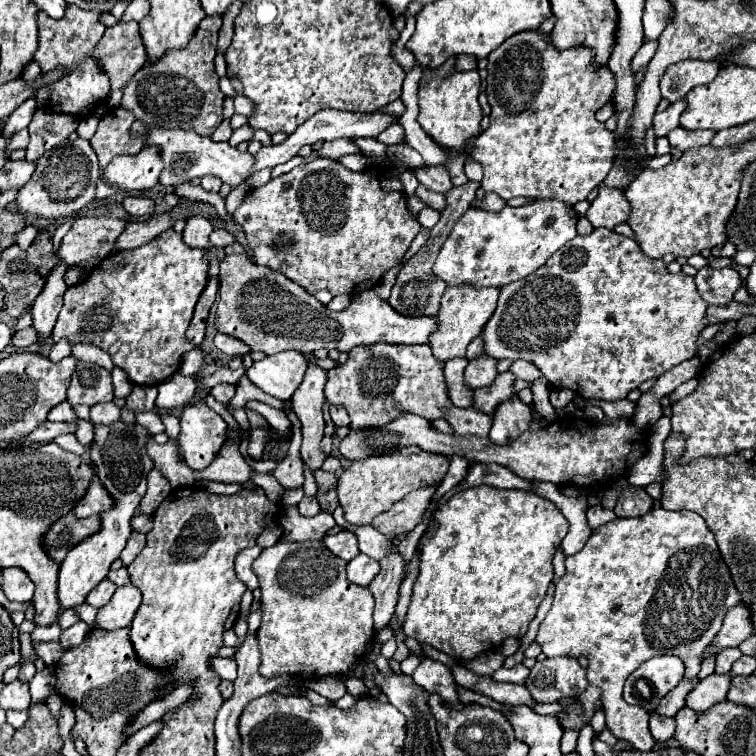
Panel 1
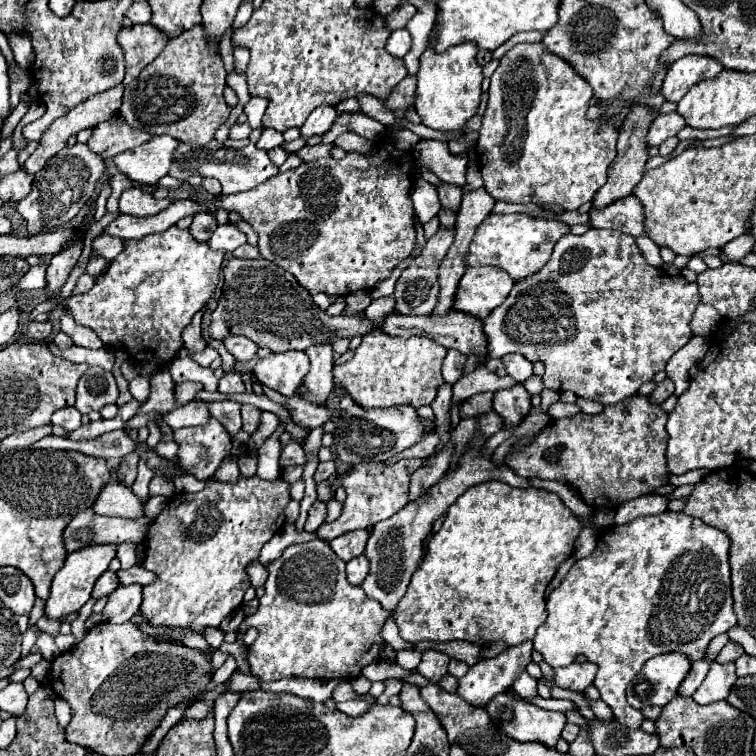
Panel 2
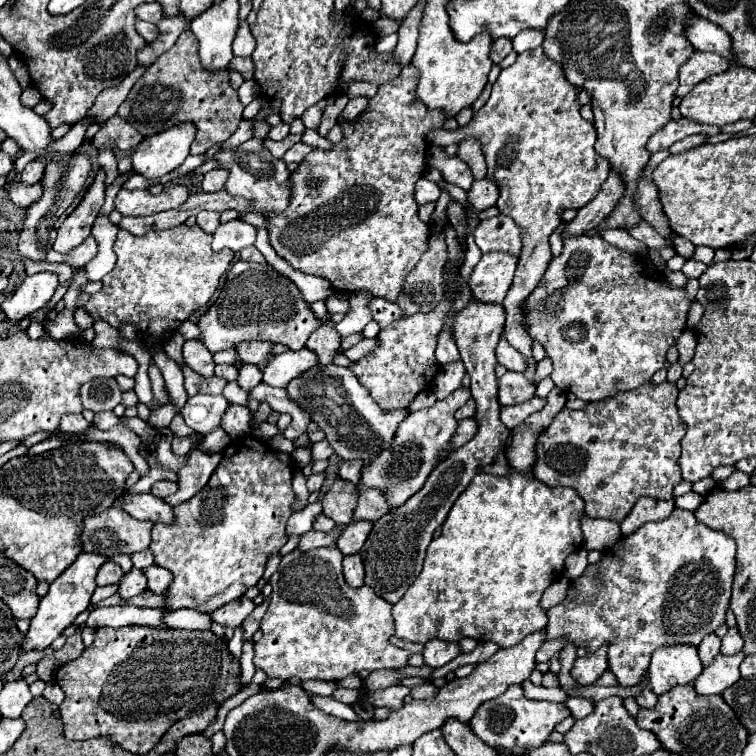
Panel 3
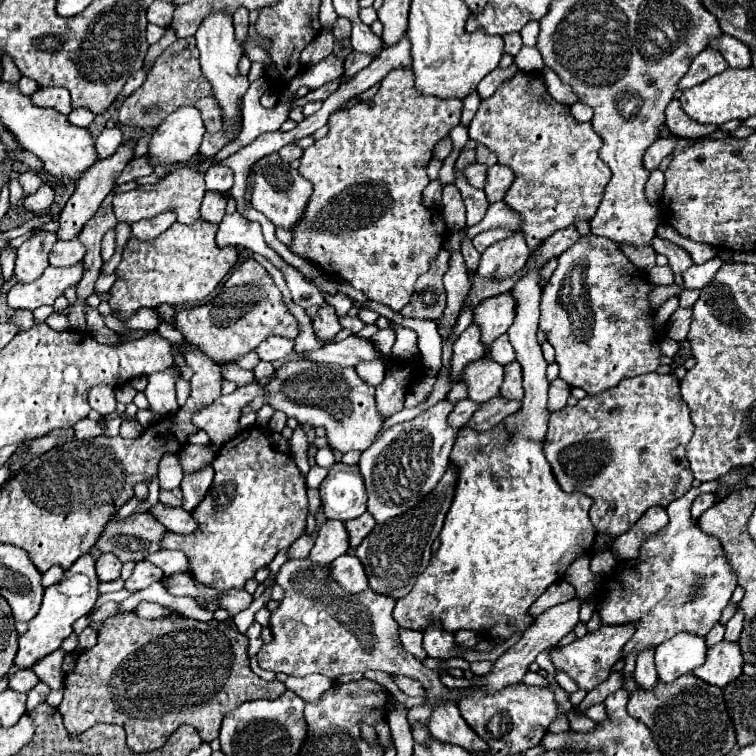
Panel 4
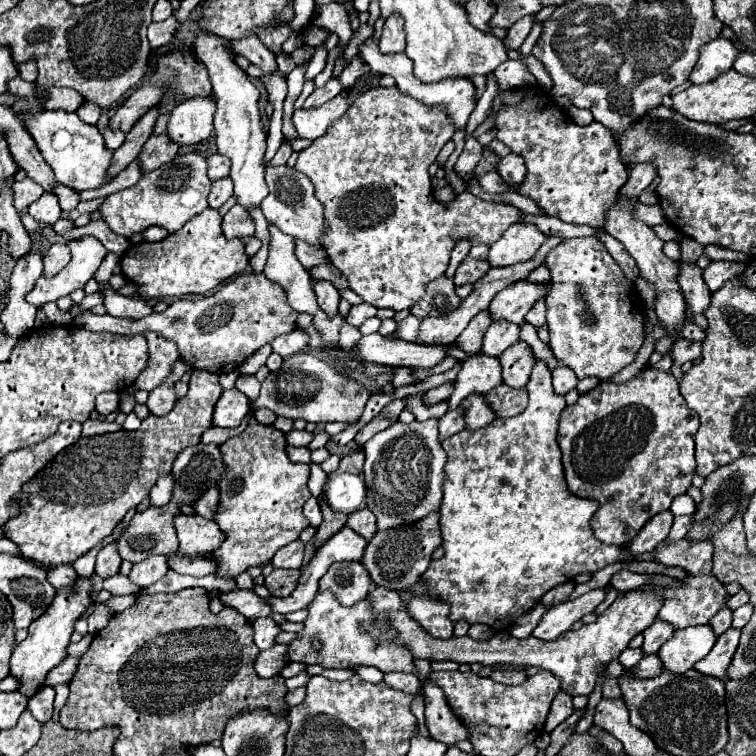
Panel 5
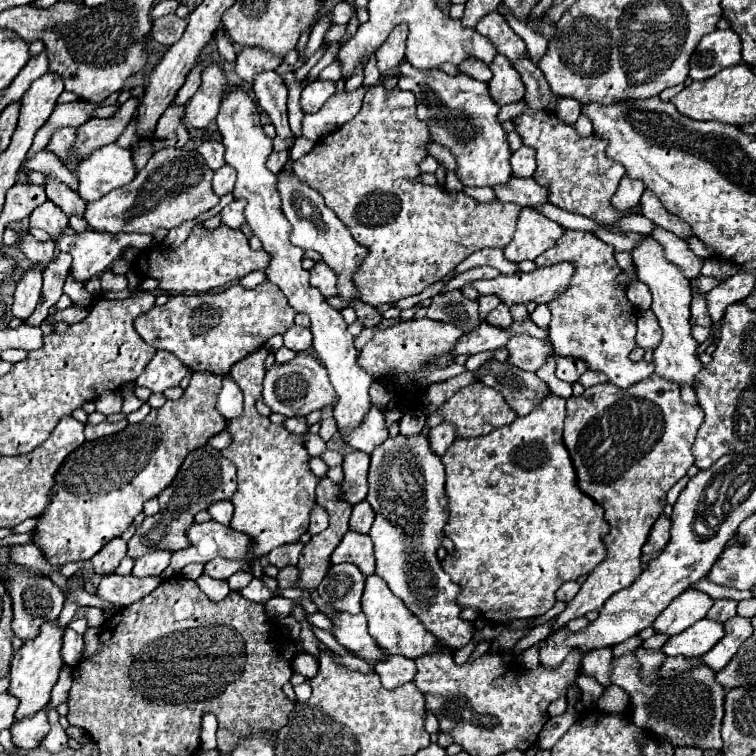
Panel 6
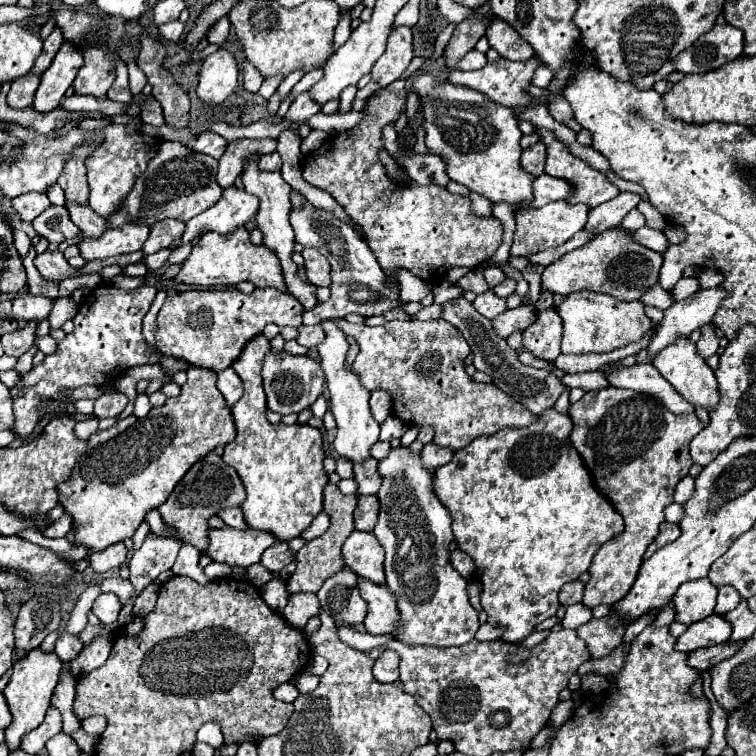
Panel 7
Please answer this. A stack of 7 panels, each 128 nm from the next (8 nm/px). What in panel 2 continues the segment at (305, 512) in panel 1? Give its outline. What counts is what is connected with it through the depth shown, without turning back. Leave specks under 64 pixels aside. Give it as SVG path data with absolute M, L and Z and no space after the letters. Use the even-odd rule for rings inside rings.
M316 500L312 504L312 508L308 510L308 520L304 524L304 530L306 532L316 532L318 526L324 522L324 518L326 518L326 504L322 504L322 502Z

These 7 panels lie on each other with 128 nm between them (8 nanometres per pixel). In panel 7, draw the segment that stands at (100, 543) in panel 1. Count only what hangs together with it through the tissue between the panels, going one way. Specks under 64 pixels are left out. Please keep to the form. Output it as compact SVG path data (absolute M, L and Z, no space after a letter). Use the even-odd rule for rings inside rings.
M34 648L22 660L14 662L10 682L4 688L4 696L6 696L10 712L14 716L12 724L6 728L6 744L10 750L20 748L22 736L28 734L32 728L36 728L44 720L44 714L50 706L52 690L58 684L60 670L62 670L62 660L54 652L44 652L42 648L38 648L38 650Z

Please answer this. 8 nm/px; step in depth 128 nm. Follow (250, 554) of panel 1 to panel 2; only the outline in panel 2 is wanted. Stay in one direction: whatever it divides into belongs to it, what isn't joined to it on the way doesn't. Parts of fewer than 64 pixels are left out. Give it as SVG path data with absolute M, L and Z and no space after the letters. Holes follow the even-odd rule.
M256 560L256 562L252 562L252 564L248 566L248 576L250 576L252 586L254 586L254 588L260 588L260 586L264 586L264 582L266 582L266 578L268 578L268 572L266 572L266 568Z

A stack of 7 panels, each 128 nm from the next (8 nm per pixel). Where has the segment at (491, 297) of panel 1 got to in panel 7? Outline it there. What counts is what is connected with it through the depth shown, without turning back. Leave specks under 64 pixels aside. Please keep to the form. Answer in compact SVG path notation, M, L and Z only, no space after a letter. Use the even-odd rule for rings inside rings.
M564 200L546 204L542 208L524 208L524 212L516 212L516 232L514 232L510 256L532 256L546 248L560 246L570 236L580 232L586 220L588 220L588 208L584 204L568 206Z

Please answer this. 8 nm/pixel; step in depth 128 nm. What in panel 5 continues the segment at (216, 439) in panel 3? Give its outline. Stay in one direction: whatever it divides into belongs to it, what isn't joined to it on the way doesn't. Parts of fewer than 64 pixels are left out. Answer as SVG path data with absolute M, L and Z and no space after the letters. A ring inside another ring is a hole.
M172 474L164 476L160 482L156 482L156 486L150 492L150 506L164 506L164 504L168 504L170 498L172 498L172 488L174 488Z

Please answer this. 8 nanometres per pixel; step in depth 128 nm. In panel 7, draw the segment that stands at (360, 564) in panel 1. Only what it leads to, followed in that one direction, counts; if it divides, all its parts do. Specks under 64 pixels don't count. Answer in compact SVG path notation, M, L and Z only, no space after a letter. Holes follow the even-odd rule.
M342 568L340 572L336 572L334 576L330 576L324 586L318 592L318 600L320 606L332 616L332 620L336 620L336 624L360 624L366 618L366 602L360 596L358 588L350 590L350 568Z

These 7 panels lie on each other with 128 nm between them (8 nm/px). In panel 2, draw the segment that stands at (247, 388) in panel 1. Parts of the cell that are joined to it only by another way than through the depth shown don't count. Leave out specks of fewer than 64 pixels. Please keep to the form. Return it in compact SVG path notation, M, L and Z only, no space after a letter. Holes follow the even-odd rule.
M168 368L156 372L152 378L150 378L150 396L148 400L144 402L144 406L140 408L140 412L150 412L150 410L156 410L156 412L170 412L175 409L175 382L172 380L170 374L168 374ZM224 400L224 402L210 402L210 414L230 432L236 434L242 429L241 417L242 404Z

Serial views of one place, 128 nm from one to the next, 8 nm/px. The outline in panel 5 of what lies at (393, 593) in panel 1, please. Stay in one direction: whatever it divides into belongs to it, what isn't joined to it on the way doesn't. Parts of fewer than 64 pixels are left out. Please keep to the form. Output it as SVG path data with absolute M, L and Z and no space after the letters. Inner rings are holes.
M528 280L510 284L508 288L500 290L492 302L490 302L490 318L492 320L506 320L512 324L522 324L528 310L534 306L534 302L544 296L550 290L550 286L538 286ZM432 512L424 516L422 520L416 520L412 524L404 524L400 528L390 528L384 532L376 532L364 550L362 564L372 576L372 582L382 588L392 588L396 592L408 590L412 584L418 582L418 578L428 570L428 564L432 560L432 552L442 546L440 536L440 512Z

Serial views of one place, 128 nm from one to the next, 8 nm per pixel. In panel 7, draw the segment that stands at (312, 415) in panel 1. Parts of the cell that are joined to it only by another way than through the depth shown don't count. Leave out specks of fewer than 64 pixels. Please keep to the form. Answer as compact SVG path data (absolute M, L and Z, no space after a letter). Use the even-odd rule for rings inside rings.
M308 248L302 252L306 260L306 276L314 286L330 286L330 264L328 260L316 250Z

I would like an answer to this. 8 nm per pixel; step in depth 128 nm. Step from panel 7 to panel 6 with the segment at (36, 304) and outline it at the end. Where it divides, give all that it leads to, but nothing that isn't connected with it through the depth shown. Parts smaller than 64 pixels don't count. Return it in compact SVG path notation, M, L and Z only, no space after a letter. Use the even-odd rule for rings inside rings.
M34 264L24 270L22 278L16 282L14 292L14 304L12 304L12 316L26 322L30 314L34 312L38 300L42 294L42 266Z

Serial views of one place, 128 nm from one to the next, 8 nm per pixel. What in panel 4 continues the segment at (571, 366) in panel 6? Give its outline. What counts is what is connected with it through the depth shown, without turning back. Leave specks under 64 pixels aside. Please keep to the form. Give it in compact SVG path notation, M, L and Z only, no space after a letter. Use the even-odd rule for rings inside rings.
M556 378L556 380L550 384L550 392L548 392L548 404L546 404L546 410L548 410L548 412L556 412L556 410L564 408L564 406L566 406L568 396L570 396L570 386L568 386L564 380Z

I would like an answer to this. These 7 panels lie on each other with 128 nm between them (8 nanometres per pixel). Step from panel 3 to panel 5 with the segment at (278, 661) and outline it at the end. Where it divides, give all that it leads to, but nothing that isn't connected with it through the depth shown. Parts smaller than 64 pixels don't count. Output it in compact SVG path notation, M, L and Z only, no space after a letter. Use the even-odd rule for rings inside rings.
M320 592L306 610L308 616L302 622L304 630L298 632L288 644L284 654L286 662L302 662L306 666L318 664L324 668L344 670L352 670L356 666L374 666L380 672L412 672L420 678L412 654L408 648L404 648L404 644L400 644L400 640L396 640L396 632L392 632L392 628L376 628L376 616L372 616L372 604L368 604L368 598L348 608L342 606L332 592ZM314 640L322 644L320 650L314 648ZM430 676L424 678L422 692L426 702L426 728L430 736L446 746L468 740L468 728L462 726L458 716L448 706L444 690L440 690L436 684L430 684Z

